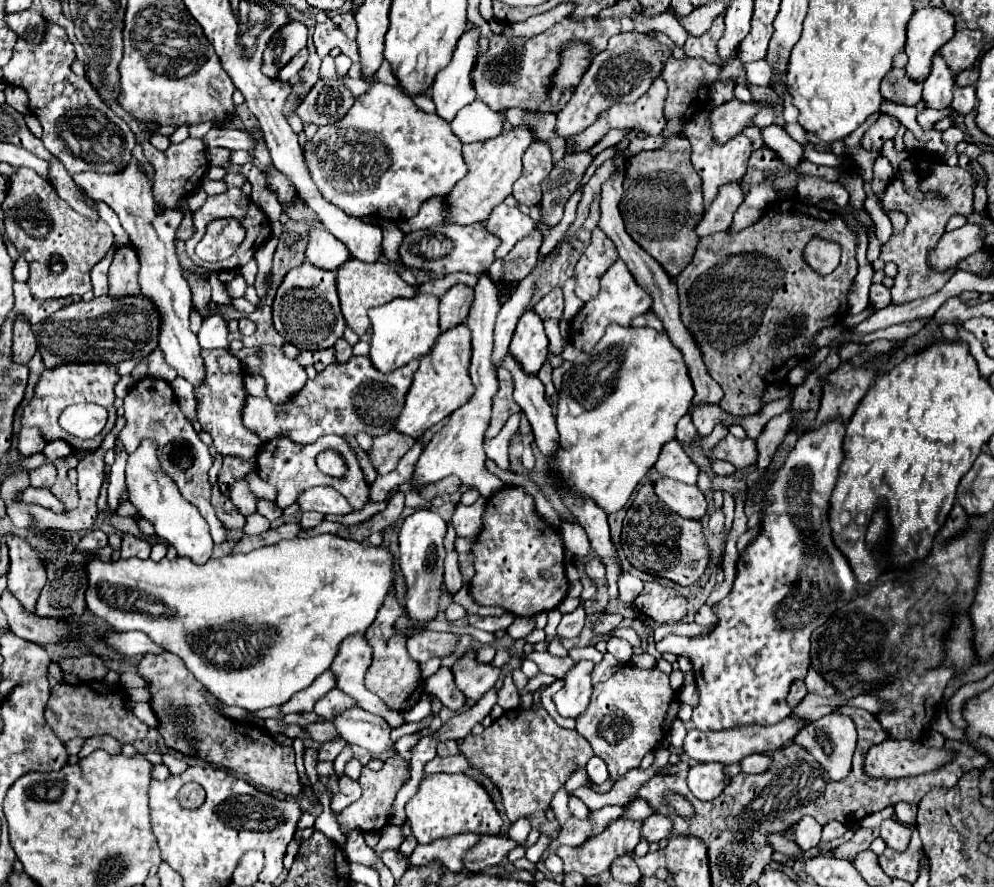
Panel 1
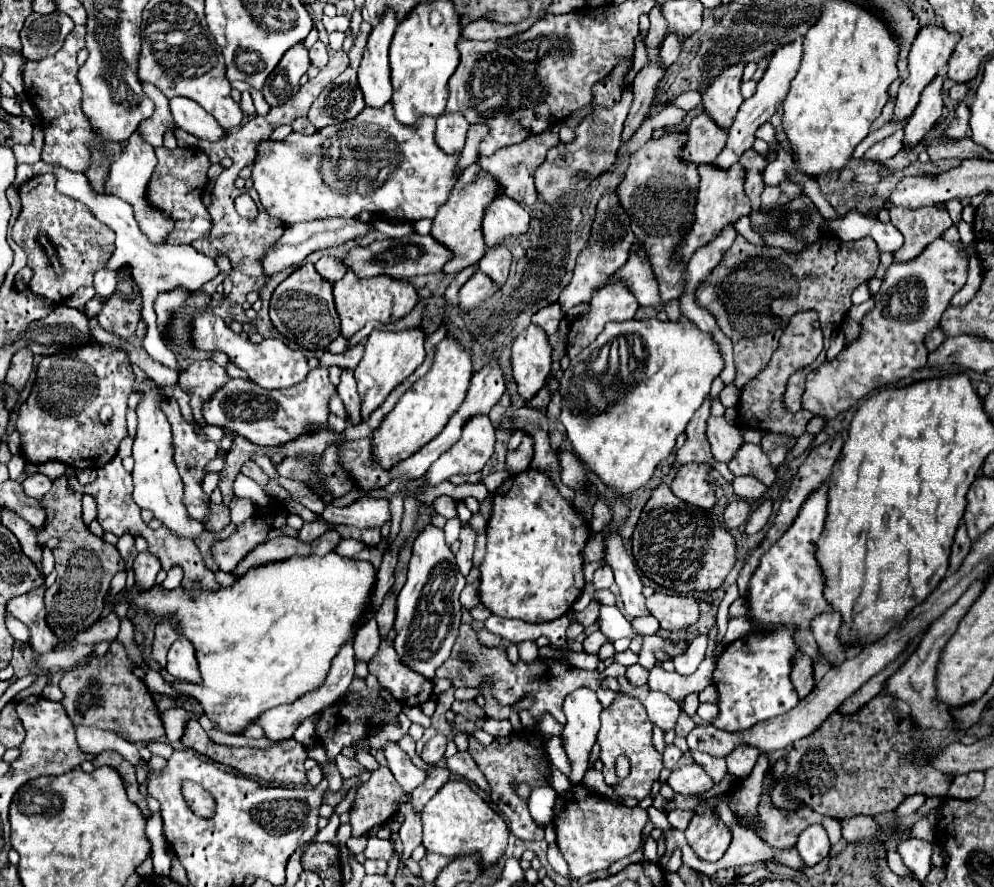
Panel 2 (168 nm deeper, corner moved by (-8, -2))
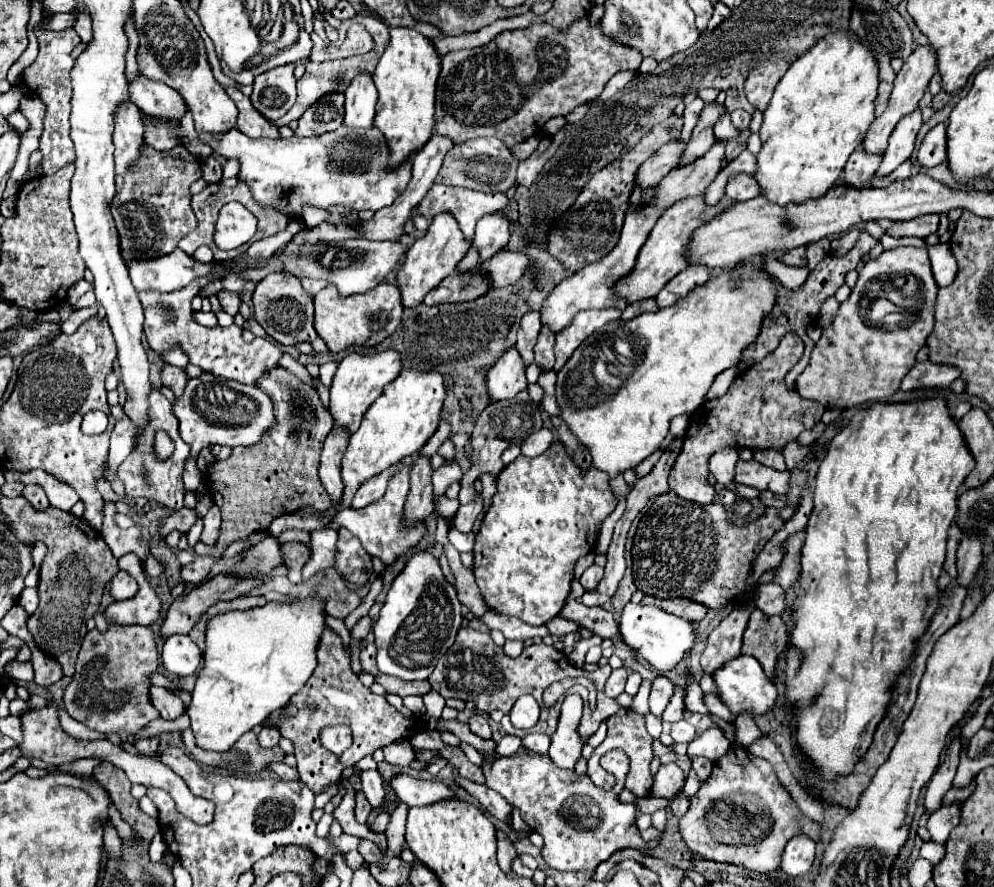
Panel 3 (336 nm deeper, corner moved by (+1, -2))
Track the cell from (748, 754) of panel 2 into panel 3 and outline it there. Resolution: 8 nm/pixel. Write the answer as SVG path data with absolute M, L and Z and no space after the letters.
M708 728L704 730L690 746L688 746L688 756L704 756L710 758L712 762L716 762L716 758L720 758L720 754L724 754L724 750L728 750L728 746L732 746L720 728Z

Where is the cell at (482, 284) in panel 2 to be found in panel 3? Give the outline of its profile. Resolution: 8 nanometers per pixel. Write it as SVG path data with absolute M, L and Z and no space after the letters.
M500 252L480 266L480 272L492 278L494 288L504 288L518 282L526 270L532 268L532 262L526 252Z

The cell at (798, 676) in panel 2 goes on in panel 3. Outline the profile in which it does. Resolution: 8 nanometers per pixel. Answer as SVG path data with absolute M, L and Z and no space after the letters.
M758 608L752 610L748 628L744 632L742 654L754 656L762 664L770 680L774 676L776 660L786 650L786 646L788 646L788 628L782 622L782 618L766 616Z

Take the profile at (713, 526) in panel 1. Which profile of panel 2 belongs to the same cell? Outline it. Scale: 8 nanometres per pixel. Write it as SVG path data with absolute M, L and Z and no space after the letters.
M733 500L733 502L729 502L725 506L725 512L723 512L723 524L725 524L725 528L737 528L737 526L741 526L743 522L747 522L749 512L751 512L749 502L745 502L745 500Z

